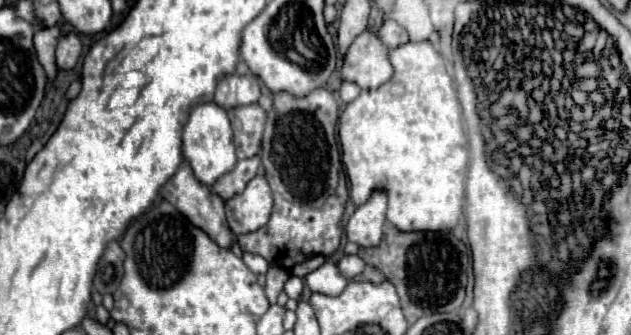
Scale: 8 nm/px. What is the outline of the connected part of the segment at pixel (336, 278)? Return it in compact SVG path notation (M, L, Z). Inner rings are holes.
M324 262L320 268L312 270L304 278L304 282L312 292L320 292L326 296L338 296L348 284L348 280L340 274L338 266L332 262Z

